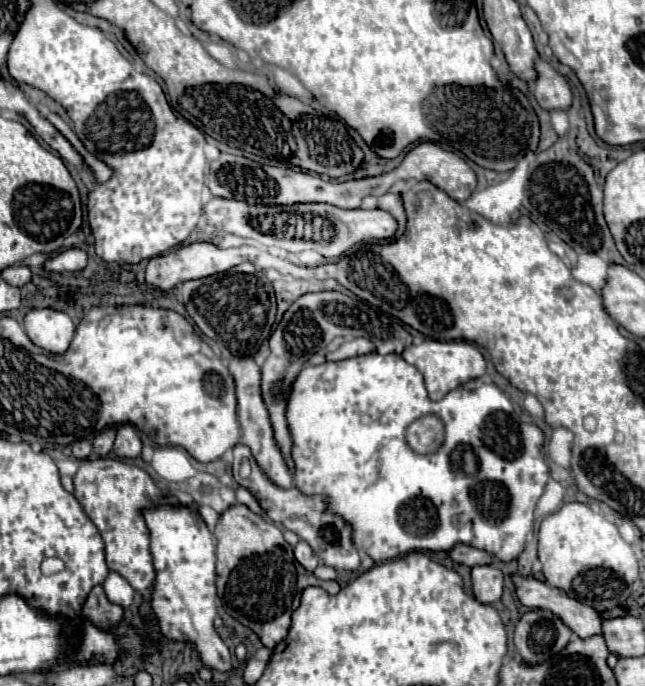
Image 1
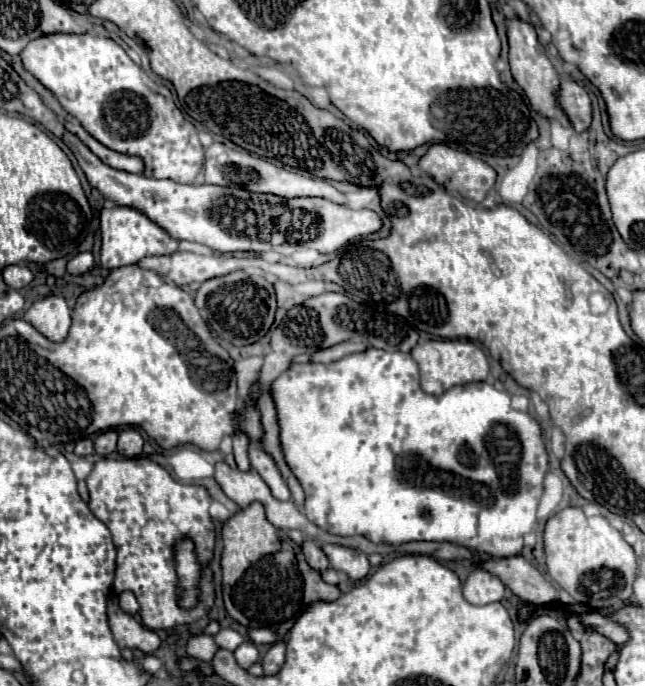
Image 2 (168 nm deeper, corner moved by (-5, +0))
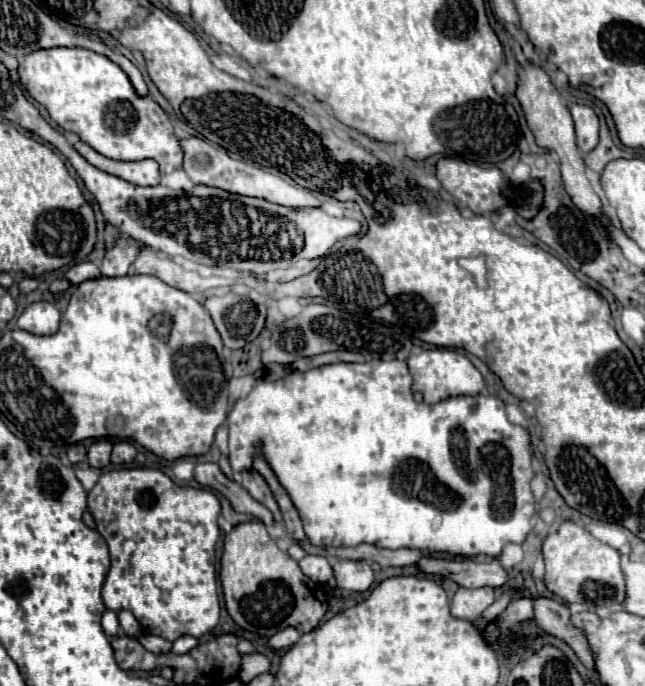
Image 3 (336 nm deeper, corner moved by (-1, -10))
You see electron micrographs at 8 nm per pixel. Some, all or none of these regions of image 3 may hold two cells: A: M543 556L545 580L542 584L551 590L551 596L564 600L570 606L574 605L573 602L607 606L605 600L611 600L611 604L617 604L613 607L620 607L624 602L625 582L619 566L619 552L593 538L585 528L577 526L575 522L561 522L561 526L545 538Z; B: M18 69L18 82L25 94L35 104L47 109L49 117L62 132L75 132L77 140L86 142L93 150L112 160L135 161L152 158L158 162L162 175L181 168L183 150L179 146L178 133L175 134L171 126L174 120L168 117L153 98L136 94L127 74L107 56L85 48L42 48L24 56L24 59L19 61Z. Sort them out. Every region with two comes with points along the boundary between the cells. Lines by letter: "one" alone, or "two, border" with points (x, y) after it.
A: one
B: one

